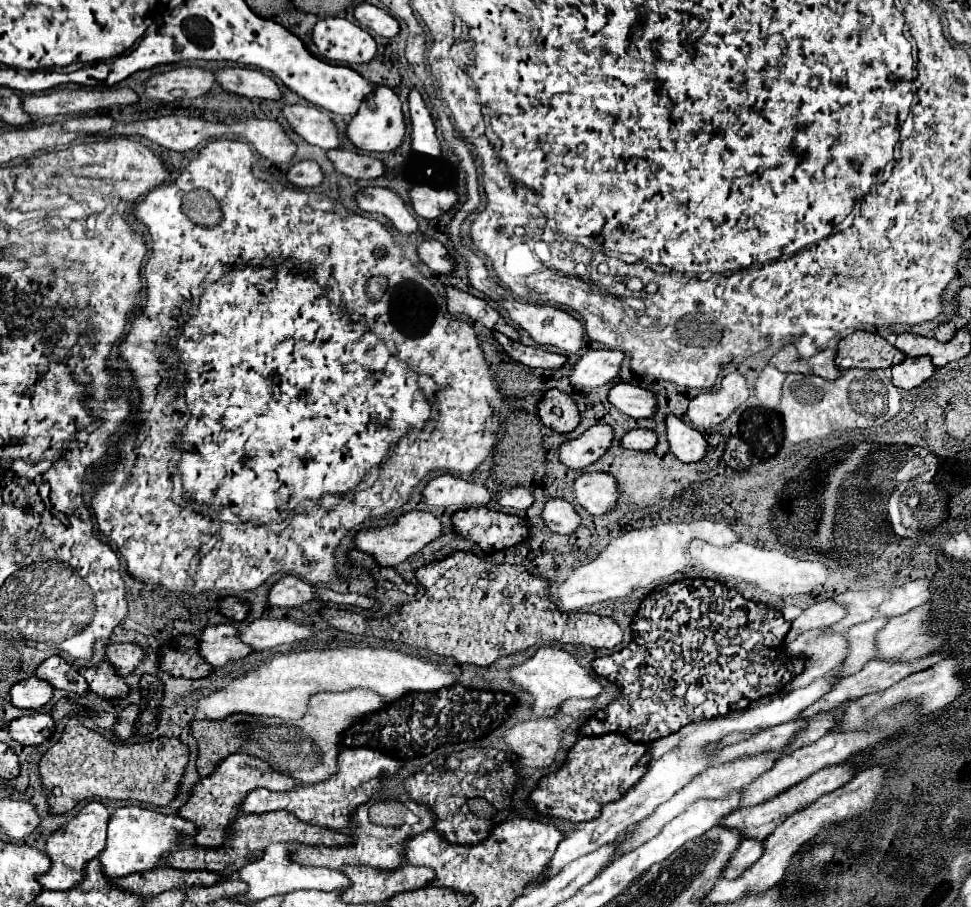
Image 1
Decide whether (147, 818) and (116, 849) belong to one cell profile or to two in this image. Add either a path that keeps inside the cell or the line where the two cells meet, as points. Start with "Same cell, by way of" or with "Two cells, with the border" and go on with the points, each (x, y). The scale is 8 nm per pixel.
Same cell, by way of (131, 835)

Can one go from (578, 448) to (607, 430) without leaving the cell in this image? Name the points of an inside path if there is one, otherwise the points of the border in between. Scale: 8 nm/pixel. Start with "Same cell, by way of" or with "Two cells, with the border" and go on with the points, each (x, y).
Same cell, by way of (593, 436)

